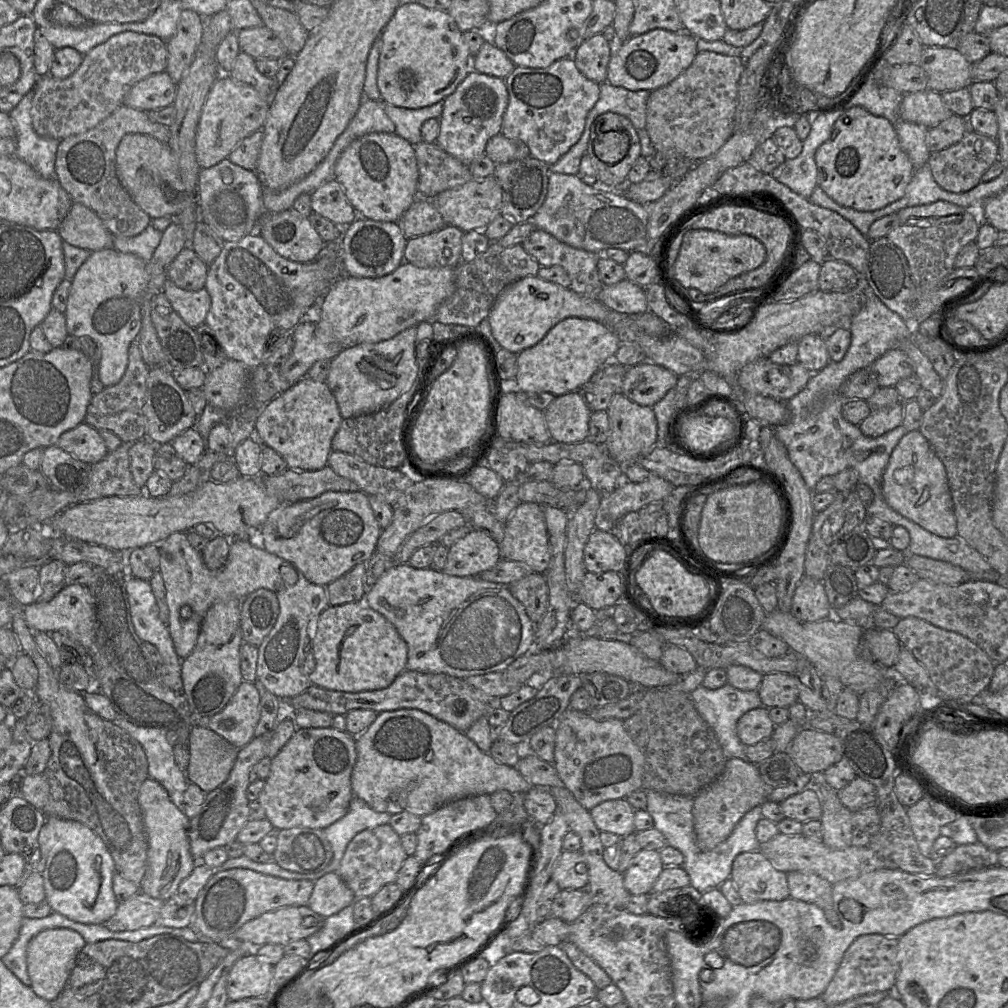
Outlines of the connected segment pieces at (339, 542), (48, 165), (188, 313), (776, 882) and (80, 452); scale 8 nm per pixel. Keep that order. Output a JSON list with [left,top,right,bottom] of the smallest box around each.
[[258,491,383,586],[8,89,61,179],[161,279,211,329],[730,849,789,903],[56,422,109,465]]

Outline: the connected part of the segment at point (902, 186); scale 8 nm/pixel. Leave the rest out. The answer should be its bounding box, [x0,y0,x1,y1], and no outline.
[815,106,915,211]

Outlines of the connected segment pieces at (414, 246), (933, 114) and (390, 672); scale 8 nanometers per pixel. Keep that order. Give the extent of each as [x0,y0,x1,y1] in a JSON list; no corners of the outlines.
[[404,225,464,268],[899,89,954,128],[309,602,408,693]]

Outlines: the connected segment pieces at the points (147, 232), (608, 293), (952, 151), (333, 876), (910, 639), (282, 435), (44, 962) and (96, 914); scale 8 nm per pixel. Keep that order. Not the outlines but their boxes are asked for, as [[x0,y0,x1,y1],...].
[[113,225,163,262],[598,278,648,315],[928,129,999,193],[308,872,356,918],[893,616,996,705],[255,376,342,470],[27,928,86,1002],[38,817,119,924]]

